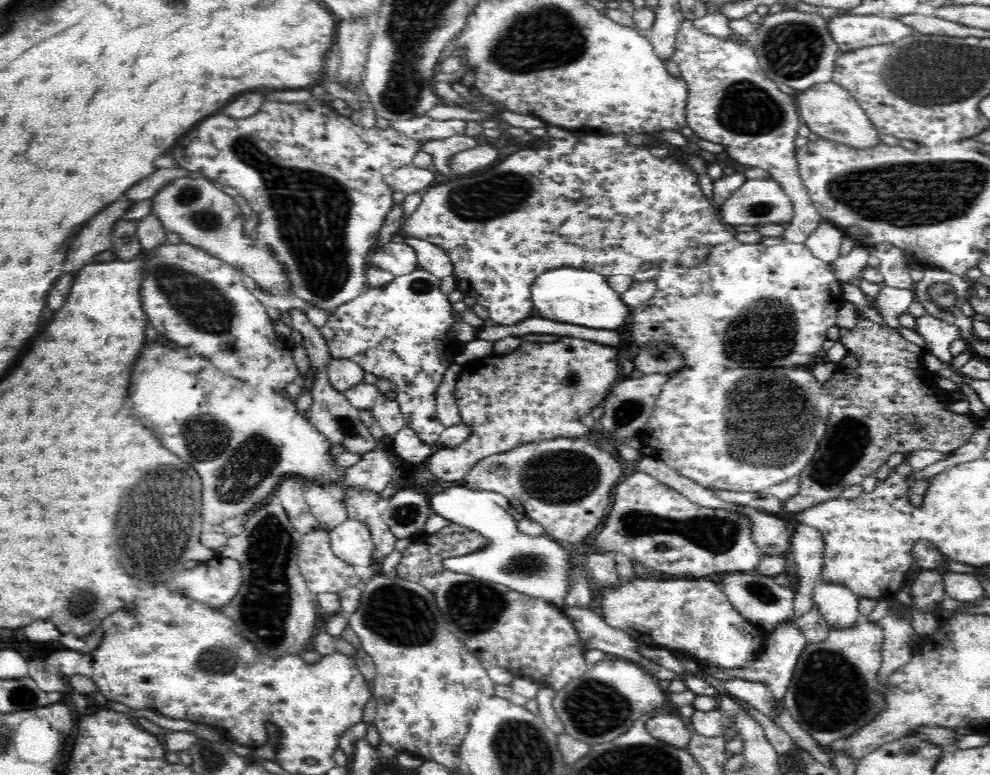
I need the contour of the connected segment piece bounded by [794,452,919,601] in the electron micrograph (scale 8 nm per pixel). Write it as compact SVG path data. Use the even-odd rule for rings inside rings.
M910 452L904 453L905 460L897 466L895 471L890 470L890 476L885 481L879 480L872 492L863 491L854 499L841 496L811 505L795 513L794 521L798 520L798 523L819 530L824 537L824 568L820 574L820 581L842 583L862 598L895 601L896 594L902 590L906 572L914 563L912 548L919 541L914 505L908 496L910 484L907 478L916 472L908 466L907 456L909 454Z

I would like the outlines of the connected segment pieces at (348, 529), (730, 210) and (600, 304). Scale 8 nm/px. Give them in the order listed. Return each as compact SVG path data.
M348 517L341 525L329 530L330 547L338 558L352 566L374 566L375 544L370 527L364 521Z
M746 180L741 188L730 196L726 203L720 208L719 220L724 220L728 224L748 224L764 225L768 223L781 224L788 223L794 217L794 205L791 198L786 195L782 186L776 180Z
M556 268L539 274L531 287L531 299L537 316L590 328L617 330L626 322L629 308L622 295L614 291L607 277L585 268Z

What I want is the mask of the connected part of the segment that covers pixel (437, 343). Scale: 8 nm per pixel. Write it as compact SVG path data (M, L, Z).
M418 267L410 274L395 276L390 281L390 284L386 284L386 286L363 291L362 294L360 294L357 298L354 298L354 300L346 302L345 305L338 306L336 310L330 310L330 318L328 319L328 322L326 322L326 324L320 329L320 331L322 331L322 335L324 335L324 339L326 339L326 344L328 345L328 350L330 351L332 358L348 358L357 362L365 370L365 372L375 374L376 376L380 376L380 378L386 378L386 380L390 380L394 382L394 384L397 384L397 391L399 392L397 401L400 405L400 411L402 411L402 415L404 415L406 427L414 430L415 434L422 439L422 442L429 445L434 442L438 442L438 438L440 438L442 432L446 428L442 425L442 423L440 423L440 419L438 419L436 393L439 384L442 382L446 369L451 364L455 363L454 356L460 354L461 349L461 344L451 340L448 336L448 330L452 324L454 324L454 314L452 314L452 303L448 300L448 295L441 292L440 284L440 279L437 276L434 276L431 272Z

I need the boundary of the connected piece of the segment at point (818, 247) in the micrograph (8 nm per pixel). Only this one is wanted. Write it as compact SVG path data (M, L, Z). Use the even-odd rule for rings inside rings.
M824 220L804 241L816 258L822 259L824 262L832 264L834 260L840 258L840 245L844 233L834 227L831 223Z

